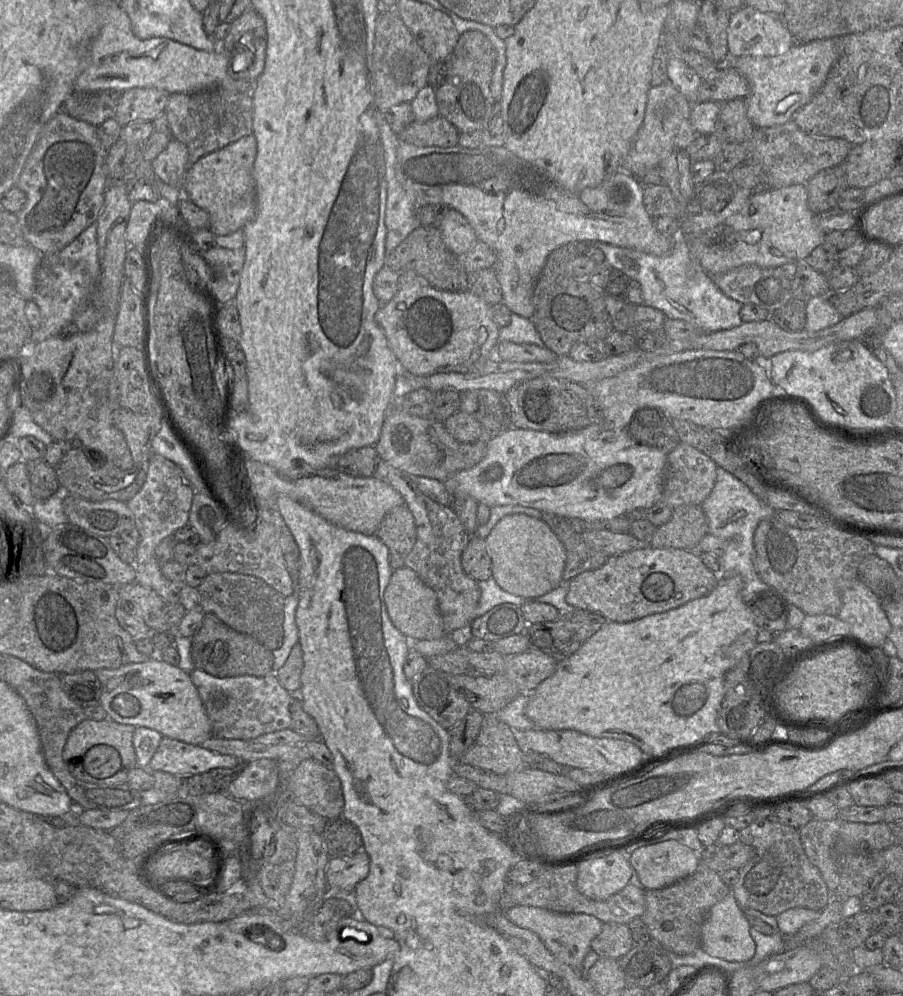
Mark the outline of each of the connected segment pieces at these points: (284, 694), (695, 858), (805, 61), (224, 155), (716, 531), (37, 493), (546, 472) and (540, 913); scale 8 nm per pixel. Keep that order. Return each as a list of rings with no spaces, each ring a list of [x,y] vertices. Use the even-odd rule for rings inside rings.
[[[194,669],[189,673],[189,676],[203,703],[213,736],[225,739],[251,740],[263,734],[291,727],[292,719],[289,708],[293,694],[282,687],[275,673],[265,676],[242,675],[221,678],[212,676],[201,669]]]
[[[676,840],[642,846],[629,854],[629,863],[646,890],[661,889],[695,873],[701,866],[700,854]]]
[[[829,38],[795,44],[777,56],[742,56],[731,59],[731,65],[744,75],[750,86],[746,103],[747,116],[753,126],[769,128],[790,121],[793,114],[809,103],[822,88],[838,57],[838,40]]]
[[[251,134],[201,157],[187,169],[182,179],[183,196],[209,214],[209,230],[215,236],[242,230],[254,216],[256,188],[252,170],[256,154],[257,142]]]
[[[717,467],[715,485],[701,507],[707,519],[708,534],[726,539],[726,549],[719,556],[720,567],[714,573],[719,577],[739,575],[742,579],[742,600],[747,604],[757,593],[770,587],[760,579],[753,566],[753,535],[758,524],[764,518],[772,517],[776,511],[722,467]]]
[[[44,458],[27,461],[26,470],[34,501],[45,500],[59,489],[55,468]]]
[[[603,423],[559,434],[510,427],[488,441],[486,454],[479,463],[457,472],[444,485],[452,498],[470,496],[489,508],[521,505],[567,519],[613,519],[636,508],[648,509],[661,500],[666,461],[666,453],[636,443],[627,430],[613,430]]]
[[[514,906],[505,912],[513,924],[535,933],[557,960],[581,972],[583,961],[591,950],[591,942],[603,928],[599,919],[587,914],[557,913],[532,906]]]

